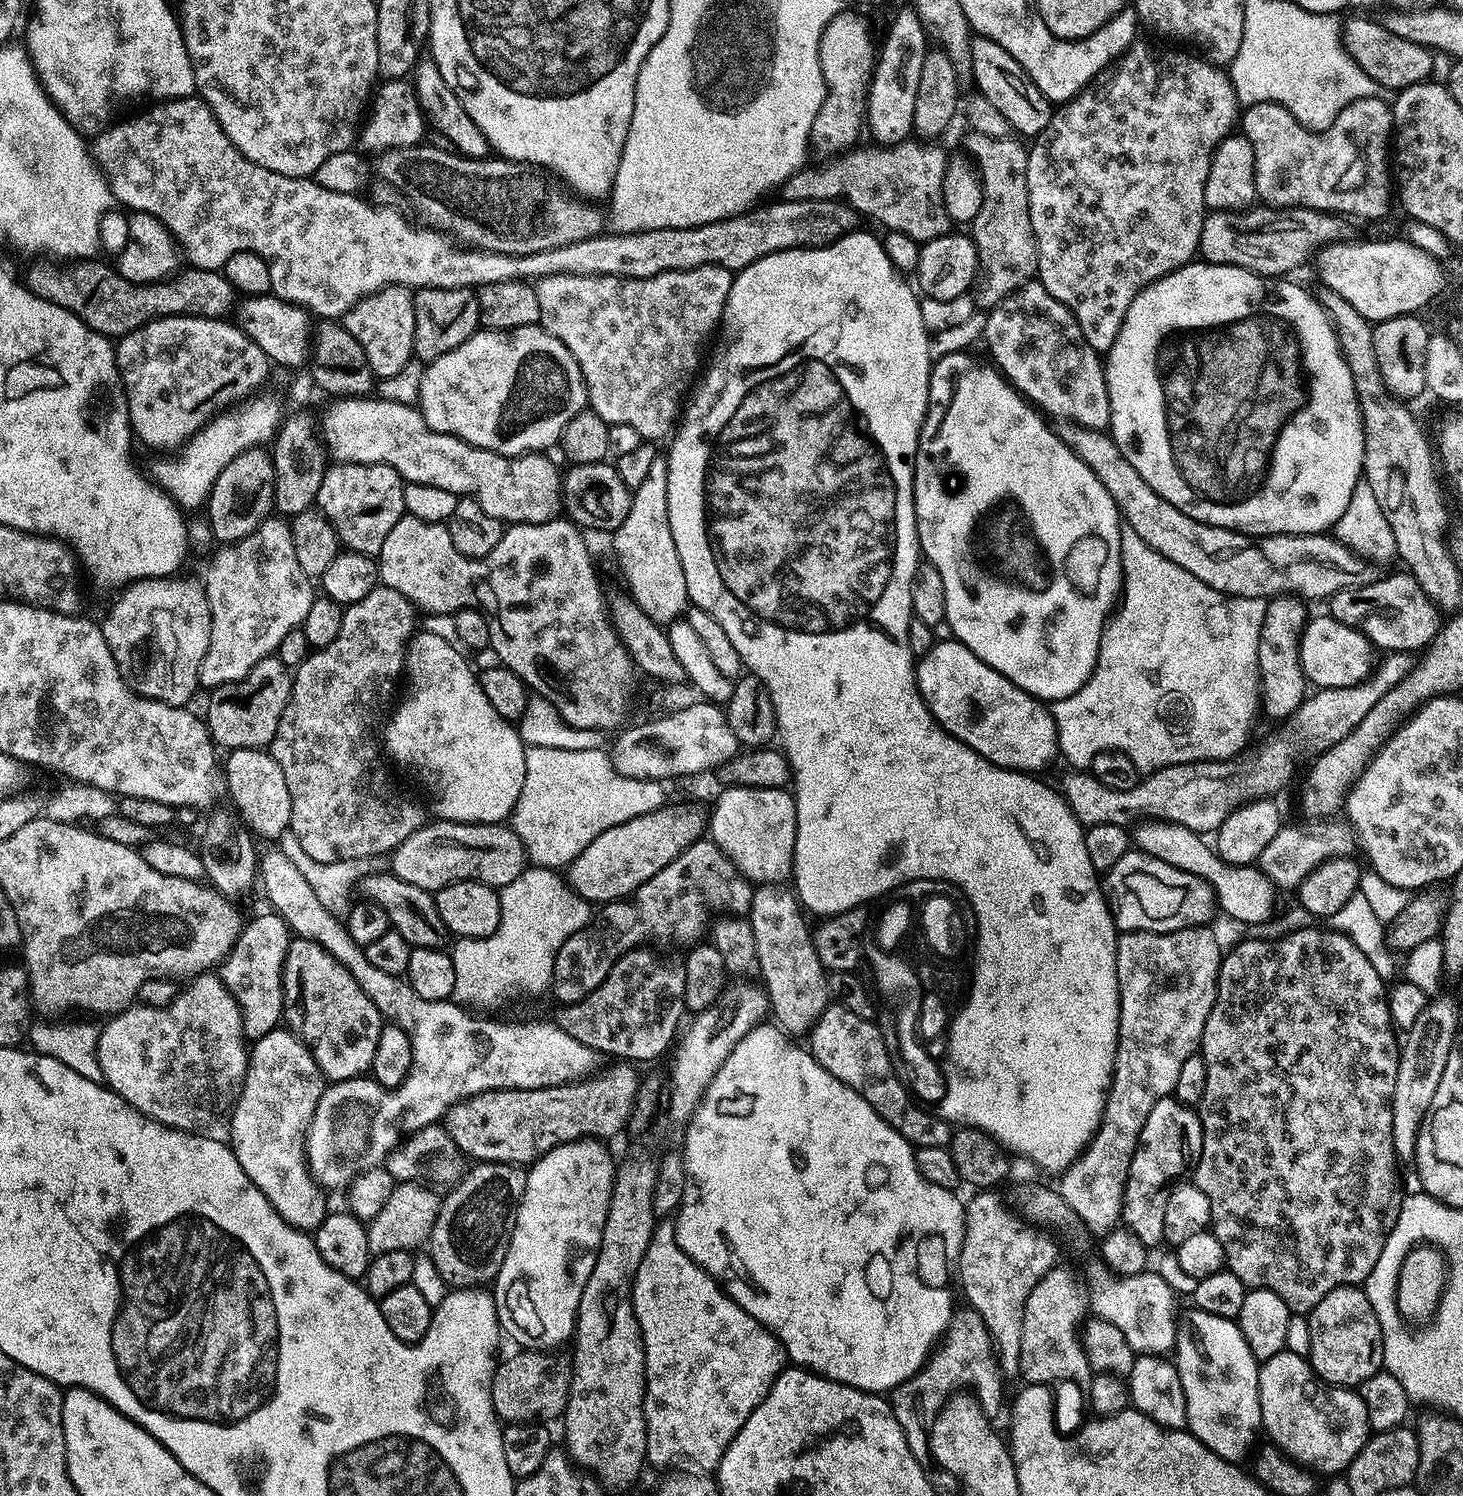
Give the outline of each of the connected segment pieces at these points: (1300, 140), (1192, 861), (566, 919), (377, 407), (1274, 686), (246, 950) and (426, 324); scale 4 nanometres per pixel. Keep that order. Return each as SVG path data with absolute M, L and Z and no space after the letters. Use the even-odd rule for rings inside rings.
M1362 98L1346 106L1332 125L1321 132L1303 128L1280 104L1247 105L1239 117L1238 128L1250 146L1254 146L1256 195L1265 205L1316 208L1319 212L1331 214L1349 212L1352 216L1361 216L1364 222L1381 221L1389 215L1388 207L1394 204L1394 188L1390 183L1392 109L1378 98Z
M1143 821L1135 827L1132 840L1135 847L1148 856L1156 857L1167 865L1178 866L1179 869L1206 881L1216 896L1217 907L1222 914L1224 912L1232 919L1248 926L1262 924L1271 916L1276 894L1276 888L1271 881L1255 865L1224 862L1209 841L1207 844L1207 839L1201 833L1177 823Z
M535 866L525 867L522 874L518 874L518 878L514 878L514 882L510 882L506 887L499 889L500 893L500 921L498 922L498 930L494 930L494 934L483 936L477 940L465 940L463 938L455 941L456 945L450 948L450 955L454 962L454 990L452 991L452 1000L461 1006L473 1006L472 1004L481 1004L484 1008L500 1008L503 1004L508 1004L511 1000L516 1000L519 996L536 996L539 992L547 993L552 983L552 971L554 970L554 958L558 954L558 950L562 946L562 942L566 942L566 938L570 938L570 934L574 934L578 930L582 930L592 919L594 908L587 900L583 900L581 896L572 891L568 887L565 877L559 871L551 868L537 868Z
M336 398L324 412L324 421L319 421L322 444L333 461L342 464L385 464L410 484L438 486L450 490L458 498L471 498L490 514L513 524L541 524L557 519L562 512L562 501L557 477L552 477L552 464L544 454L525 454L523 456L503 456L485 448L475 448L456 436L447 436L430 430L424 417L411 404L399 404L379 398Z
M1277 596L1267 601L1268 609L1258 638L1258 704L1272 720L1287 721L1306 699L1306 681L1300 665L1300 635L1310 619L1305 601L1299 596Z
M271 910L265 912L265 916L256 916L241 927L240 937L218 968L221 982L228 987L240 1007L244 1035L252 1042L273 1032L284 1015L283 974L290 929L281 916Z
M421 288L414 295L414 356L425 362L462 346L479 328L480 307L471 288Z

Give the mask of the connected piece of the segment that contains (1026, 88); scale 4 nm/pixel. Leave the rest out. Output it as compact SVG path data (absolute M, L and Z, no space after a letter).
M973 35L971 41L972 70L970 76L971 79L976 79L975 87L988 99L990 106L996 107L1002 114L1002 118L1006 118L1009 129L1013 133L1021 132L1021 134L1016 134L1021 137L1028 136L1027 138L1037 136L1050 122L1054 111L1053 105L1042 94L1042 90L1034 86L1026 70L1022 70L1022 66L1018 66L1018 62L1014 62L1014 58L1010 58L1010 54L1006 54L1006 50L998 46L998 42L977 35Z

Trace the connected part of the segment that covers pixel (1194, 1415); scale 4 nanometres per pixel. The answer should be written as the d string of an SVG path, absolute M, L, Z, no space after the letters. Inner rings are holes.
M1192 1310L1188 1321L1183 1321L1178 1332L1178 1343L1174 1349L1174 1363L1178 1370L1178 1378L1182 1378L1182 1390L1186 1394L1187 1429L1192 1436L1203 1442L1208 1449L1214 1450L1224 1461L1239 1463L1248 1450L1251 1451L1257 1432L1261 1429L1261 1402L1258 1394L1258 1374L1260 1364L1255 1354L1246 1346L1246 1338L1242 1338L1242 1330L1236 1320L1218 1318L1214 1314L1206 1314Z

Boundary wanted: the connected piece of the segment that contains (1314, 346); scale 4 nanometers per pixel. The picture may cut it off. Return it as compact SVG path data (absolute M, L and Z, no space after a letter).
M1193 262L1186 264L1182 268L1171 272L1169 276L1162 277L1161 280L1155 280L1150 286L1143 288L1130 302L1130 310L1126 310L1126 318L1118 330L1118 338L1114 338L1114 346L1110 348L1103 361L1104 377L1106 378L1106 390L1110 398L1110 435L1112 440L1122 450L1126 462L1142 474L1146 486L1154 490L1170 506L1178 506L1182 514L1190 514L1203 524L1218 526L1219 528L1232 528L1235 532L1242 532L1246 536L1311 536L1313 534L1324 534L1329 531L1342 518L1342 510L1350 502L1350 494L1354 494L1354 486L1361 483L1362 473L1364 471L1364 422L1360 413L1360 403L1358 394L1354 390L1354 378L1350 372L1350 366L1346 362L1343 353L1340 352L1340 340L1336 336L1336 330L1332 327L1332 319L1328 317L1328 312L1321 306L1319 299L1315 295L1311 296L1304 288L1299 288L1296 284L1291 284L1288 278L1268 278L1257 276L1254 272L1248 272L1244 268L1235 268L1233 264L1210 264L1207 262Z

